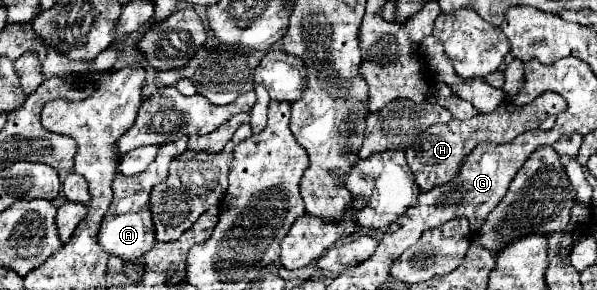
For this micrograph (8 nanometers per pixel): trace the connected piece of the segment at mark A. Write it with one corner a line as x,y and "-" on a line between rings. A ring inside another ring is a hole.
187,139
161,145
157,151
157,159
149,165
149,169
145,173
139,173
133,177
125,177
125,175
117,173
117,177
113,181
113,203
111,203
107,215
101,223
101,231
99,231
99,243
109,255
117,255
123,261
131,261
131,259
141,257
143,253
147,253
153,247
155,227
153,227
153,219
151,219
151,211
149,211
149,195
157,183
167,179
169,163
175,157
179,157
185,149
187,149

